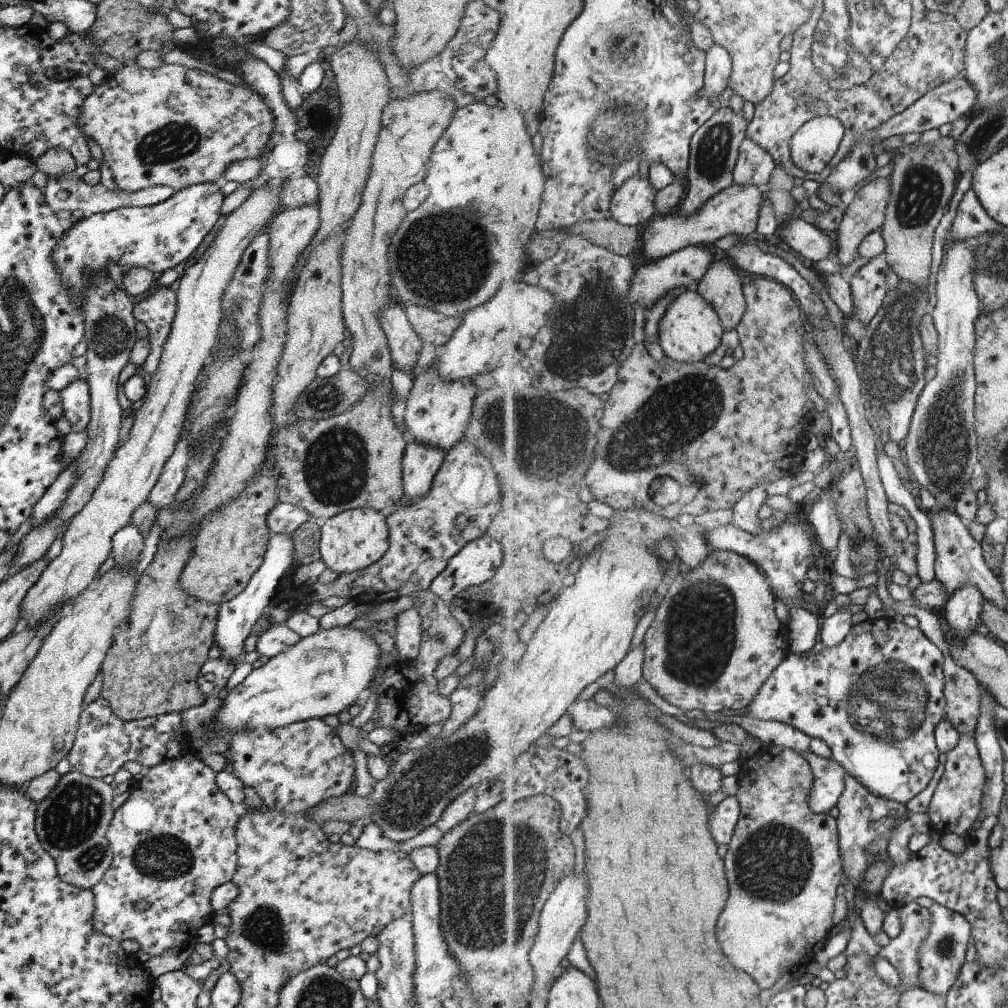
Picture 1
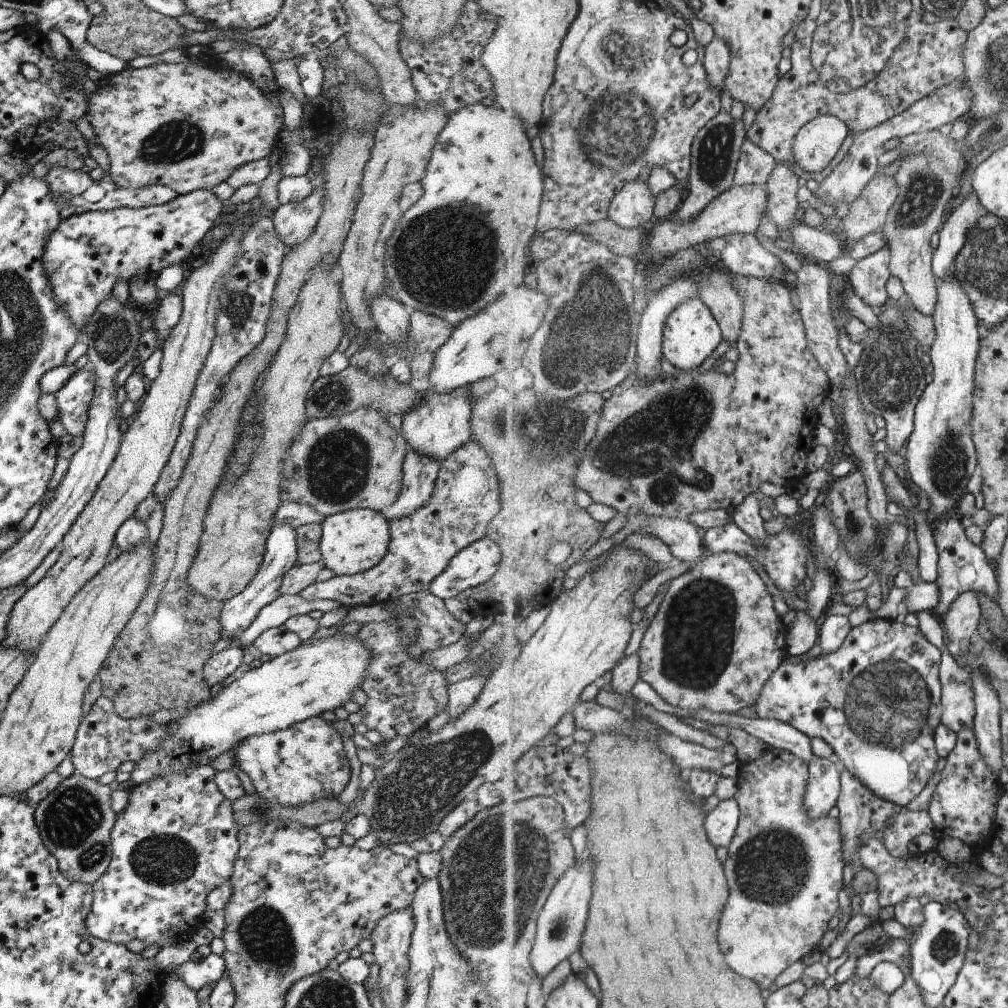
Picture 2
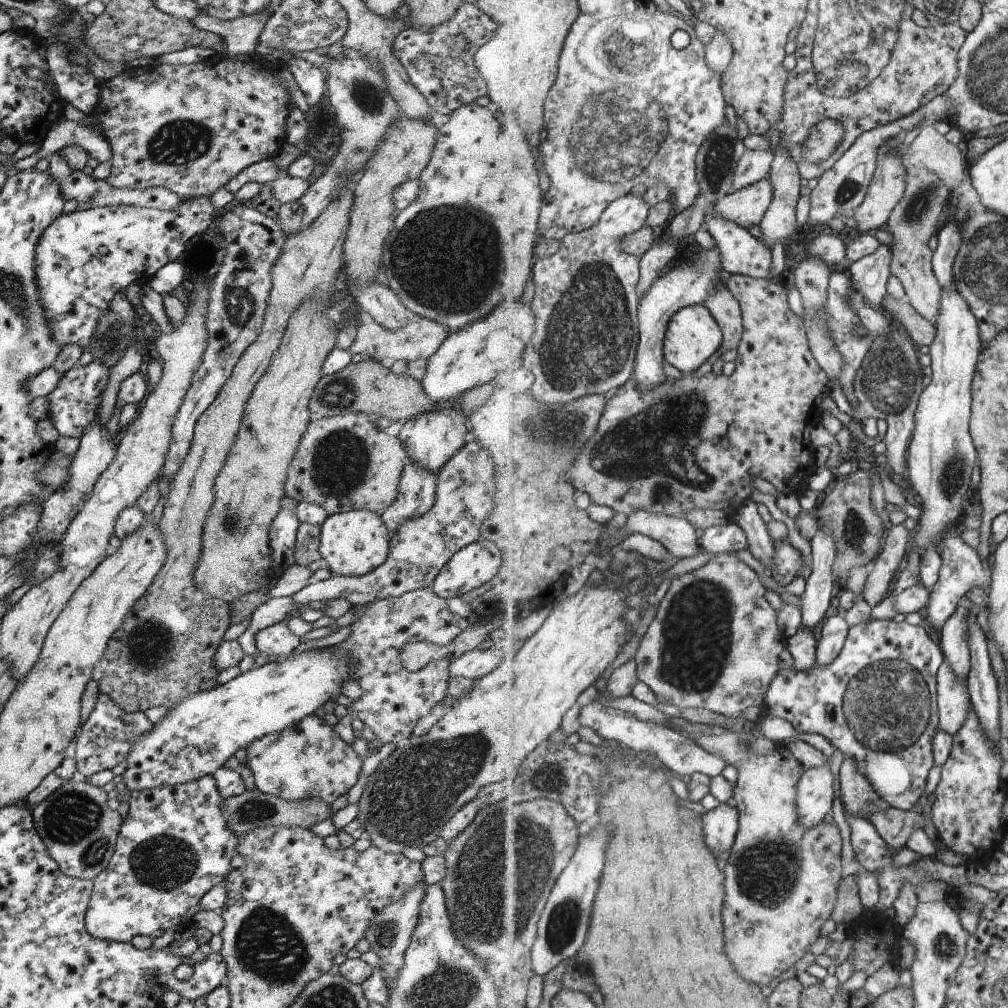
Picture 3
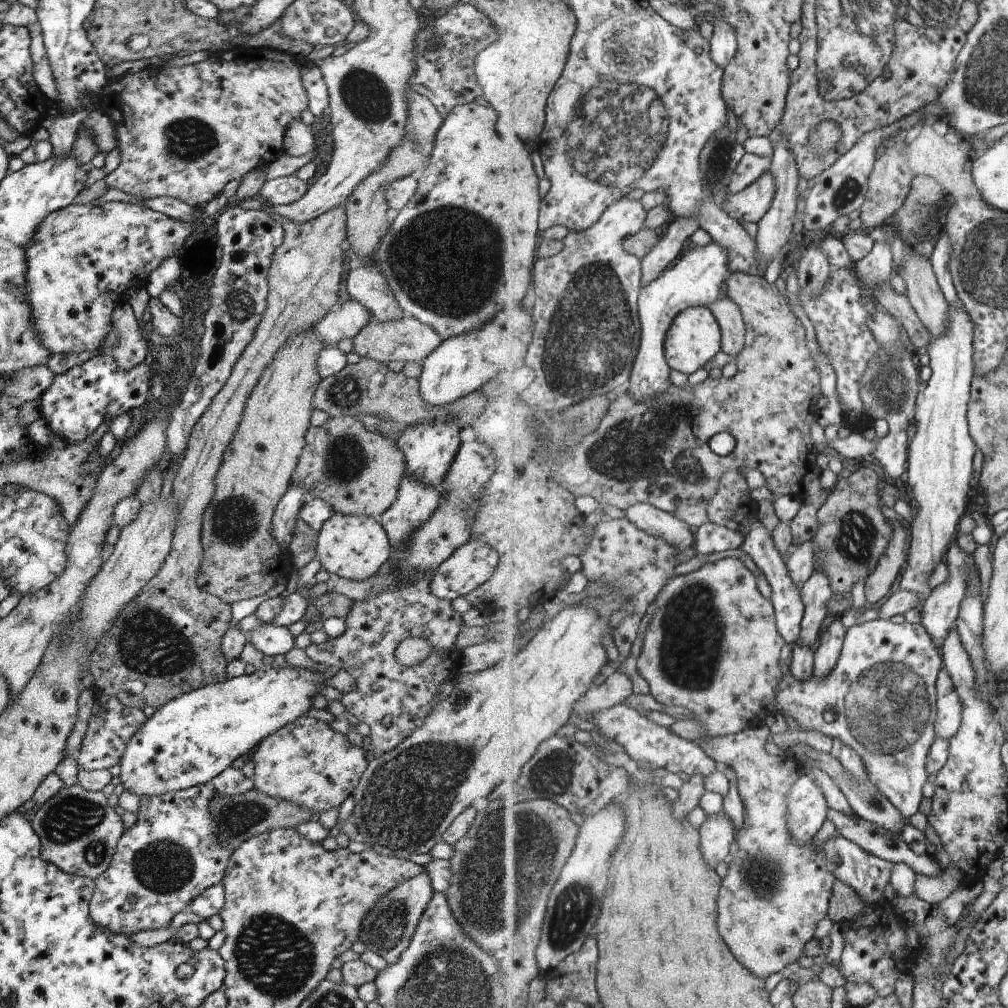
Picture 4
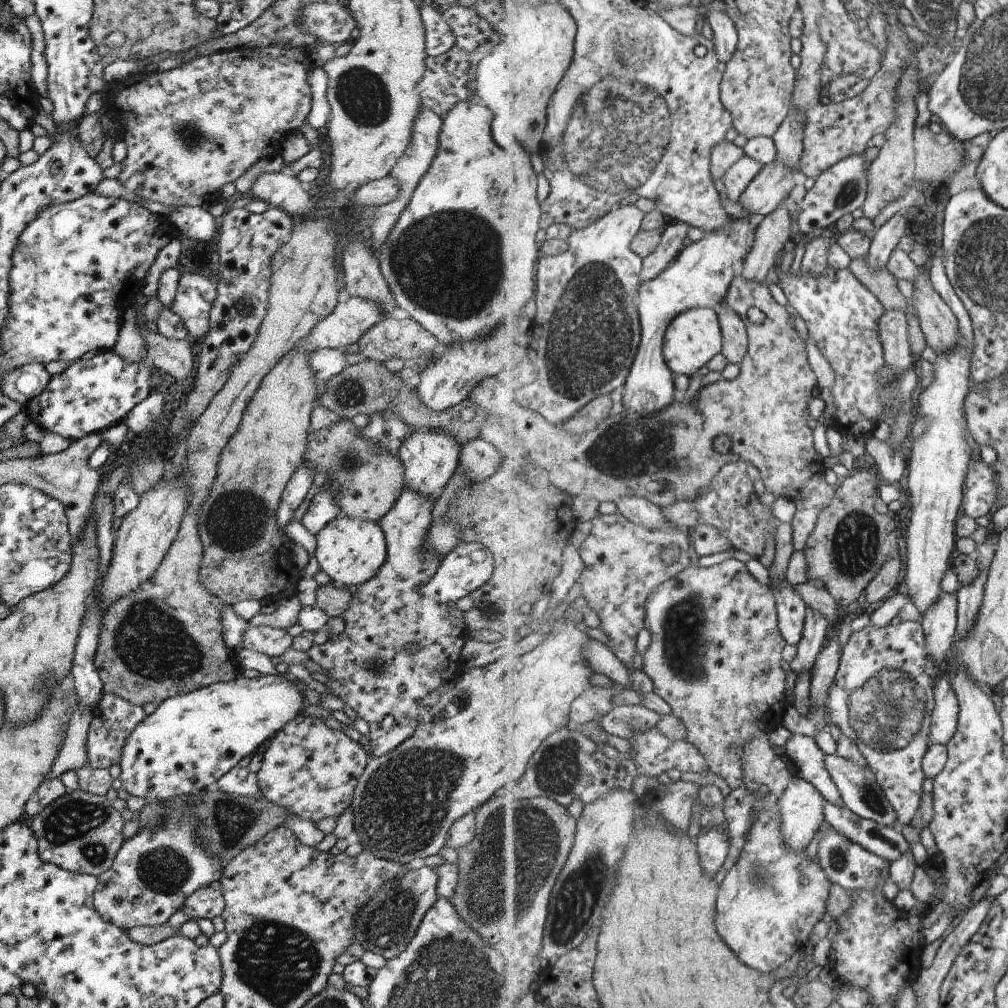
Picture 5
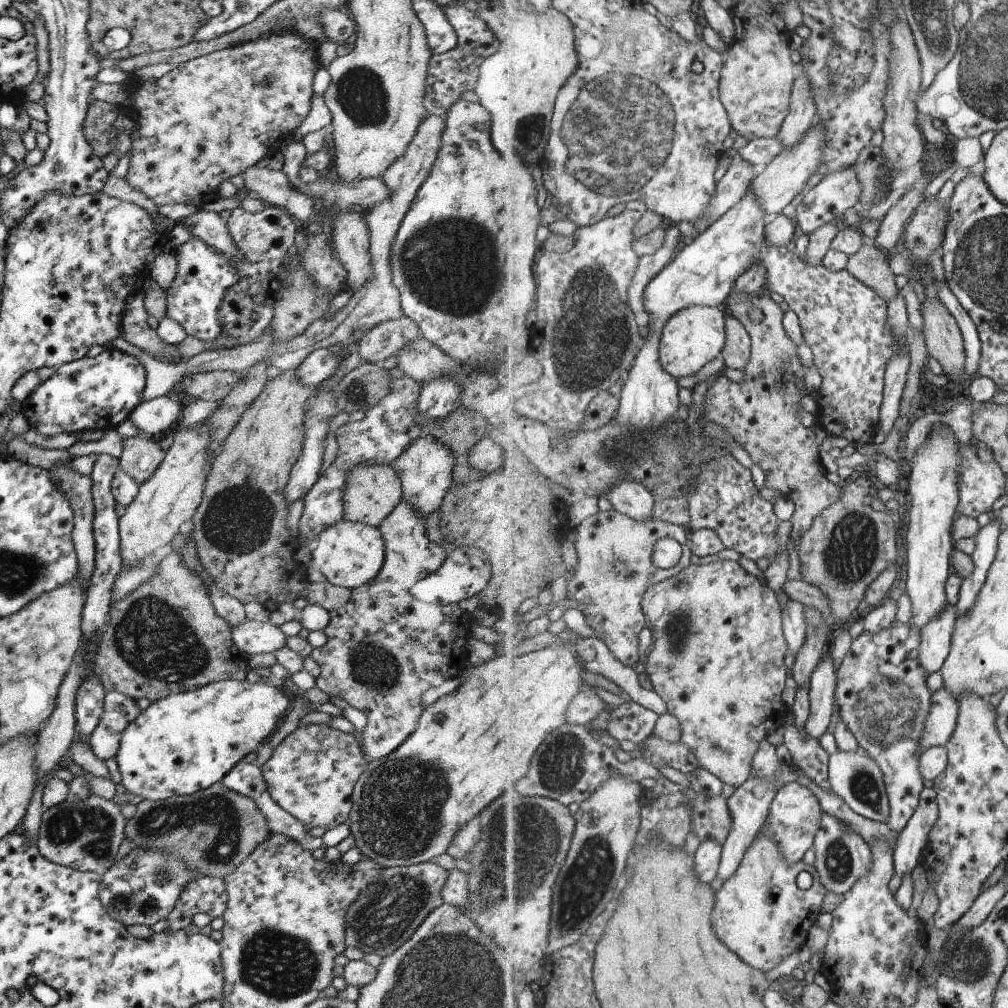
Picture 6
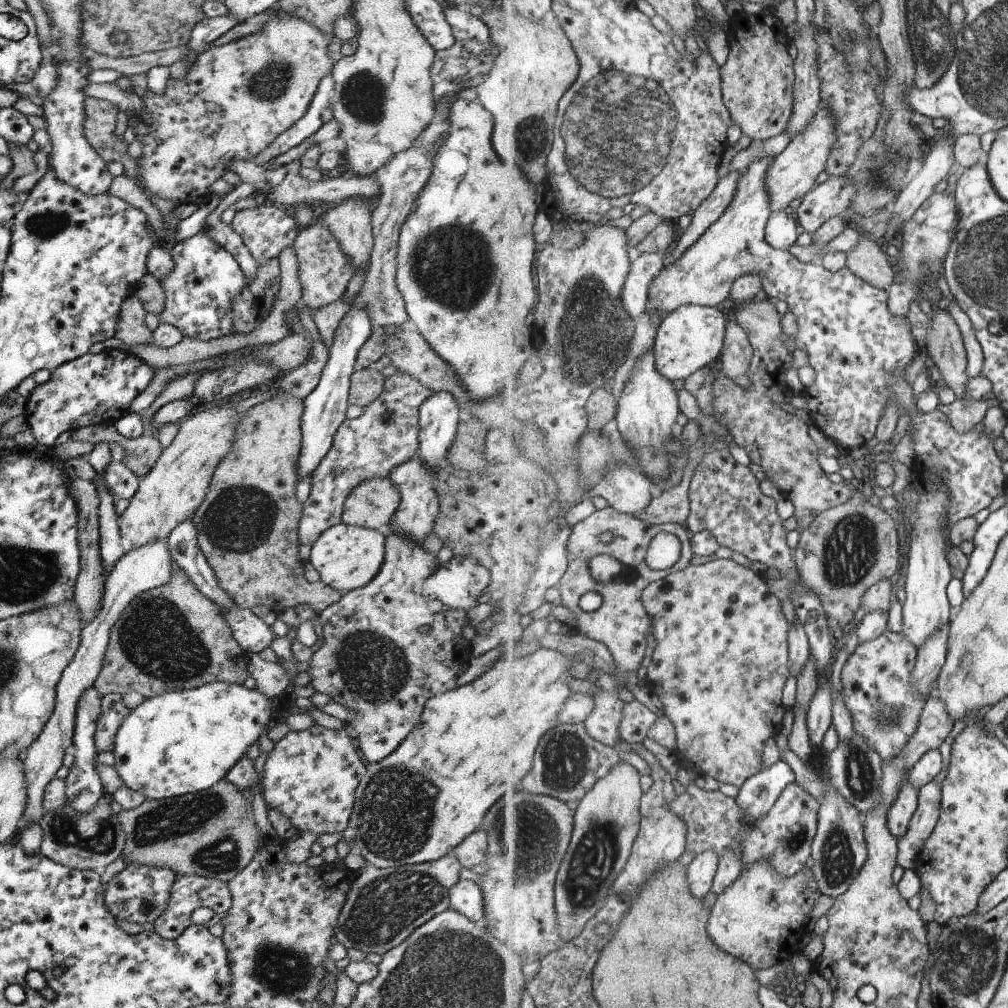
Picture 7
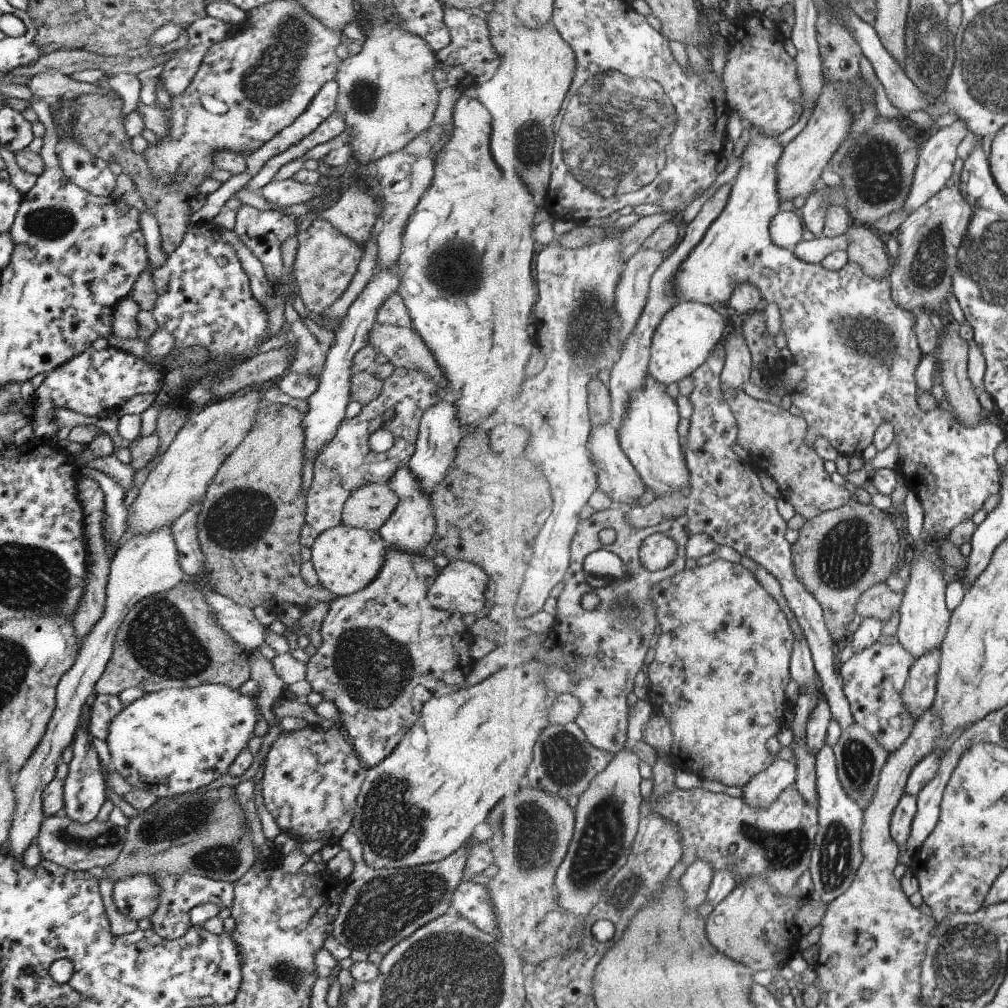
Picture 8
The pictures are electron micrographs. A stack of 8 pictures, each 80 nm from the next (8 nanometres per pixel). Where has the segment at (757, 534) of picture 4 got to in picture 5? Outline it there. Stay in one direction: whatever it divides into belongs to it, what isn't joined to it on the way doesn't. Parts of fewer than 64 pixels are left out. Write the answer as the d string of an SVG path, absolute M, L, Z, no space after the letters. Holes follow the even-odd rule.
M786 574L777 575L774 578L774 587L771 587L776 596L780 631L788 644L795 646L803 638L809 607L796 588L788 581Z

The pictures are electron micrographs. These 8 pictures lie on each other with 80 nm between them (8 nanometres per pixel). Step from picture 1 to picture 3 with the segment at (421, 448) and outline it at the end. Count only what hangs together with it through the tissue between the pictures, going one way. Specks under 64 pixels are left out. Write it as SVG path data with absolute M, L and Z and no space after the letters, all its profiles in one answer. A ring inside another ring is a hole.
M407 460L397 484L393 503L379 514L389 535L395 534L405 520L423 516L436 497L436 474Z

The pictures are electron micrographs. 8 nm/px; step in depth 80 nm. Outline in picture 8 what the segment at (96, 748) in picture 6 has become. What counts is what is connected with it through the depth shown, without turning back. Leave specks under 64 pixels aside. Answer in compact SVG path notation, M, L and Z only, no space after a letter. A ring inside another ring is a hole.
M93 694L93 702L89 710L88 731L92 738L104 740L107 736L108 724L122 710L117 695Z

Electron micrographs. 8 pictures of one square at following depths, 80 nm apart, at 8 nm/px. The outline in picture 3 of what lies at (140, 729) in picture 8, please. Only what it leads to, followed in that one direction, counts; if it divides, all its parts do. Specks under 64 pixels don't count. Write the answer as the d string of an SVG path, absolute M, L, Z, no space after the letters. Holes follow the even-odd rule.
M326 647L270 659L260 668L252 667L225 684L195 691L167 708L165 716L151 724L149 732L131 746L121 780L129 792L141 792L212 775L253 740L281 732L301 718L314 715L320 706L340 694L341 682L348 677L349 660L339 656L335 647Z

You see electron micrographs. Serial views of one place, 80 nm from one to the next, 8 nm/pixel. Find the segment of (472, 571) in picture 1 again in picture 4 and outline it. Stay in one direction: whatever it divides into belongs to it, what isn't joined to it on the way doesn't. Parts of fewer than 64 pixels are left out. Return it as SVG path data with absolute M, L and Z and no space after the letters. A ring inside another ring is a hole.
M475 535L459 548L455 548L449 558L437 567L435 574L429 580L429 590L437 598L451 601L487 581L497 564L498 552Z

